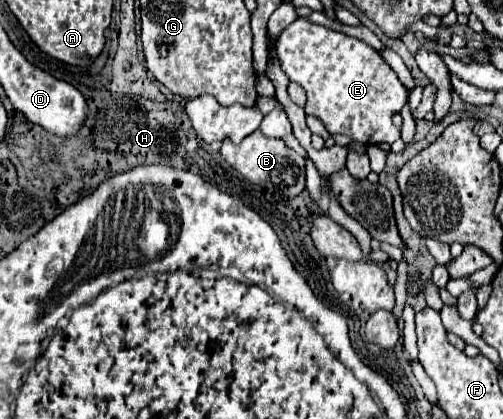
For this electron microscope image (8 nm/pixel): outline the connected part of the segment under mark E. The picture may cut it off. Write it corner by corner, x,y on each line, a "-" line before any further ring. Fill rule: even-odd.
298,18
282,32
276,50
290,82
300,84
308,94
306,114
318,116
330,134
346,134
360,144
392,144
400,138
392,116
404,108
408,92
374,48

